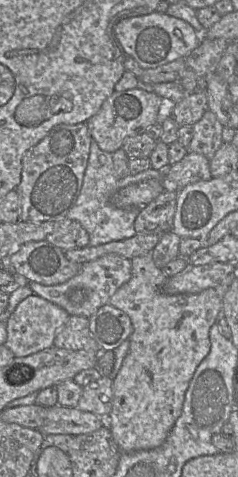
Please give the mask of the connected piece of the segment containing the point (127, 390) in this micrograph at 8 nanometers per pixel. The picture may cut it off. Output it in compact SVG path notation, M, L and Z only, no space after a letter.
M151 253L131 259L131 267L132 276L130 280L123 284L112 295L108 303L111 306L114 306L125 312L130 317L133 326L133 331L128 339L130 342L128 353L123 360L122 366L117 376L112 381L113 403L111 412L107 420L108 427L117 446L119 447L120 451L124 453L132 453L141 450L151 450L161 446L164 443L176 420L182 413L185 394L189 387L190 381L195 373L195 370L210 351L211 343L209 338L209 331L211 326L216 322L217 318L220 316L220 312L222 309L222 299L219 297L214 288L208 288L200 293L194 294L167 295L162 293L161 287L169 277L167 277L164 274L164 272L155 265Z

